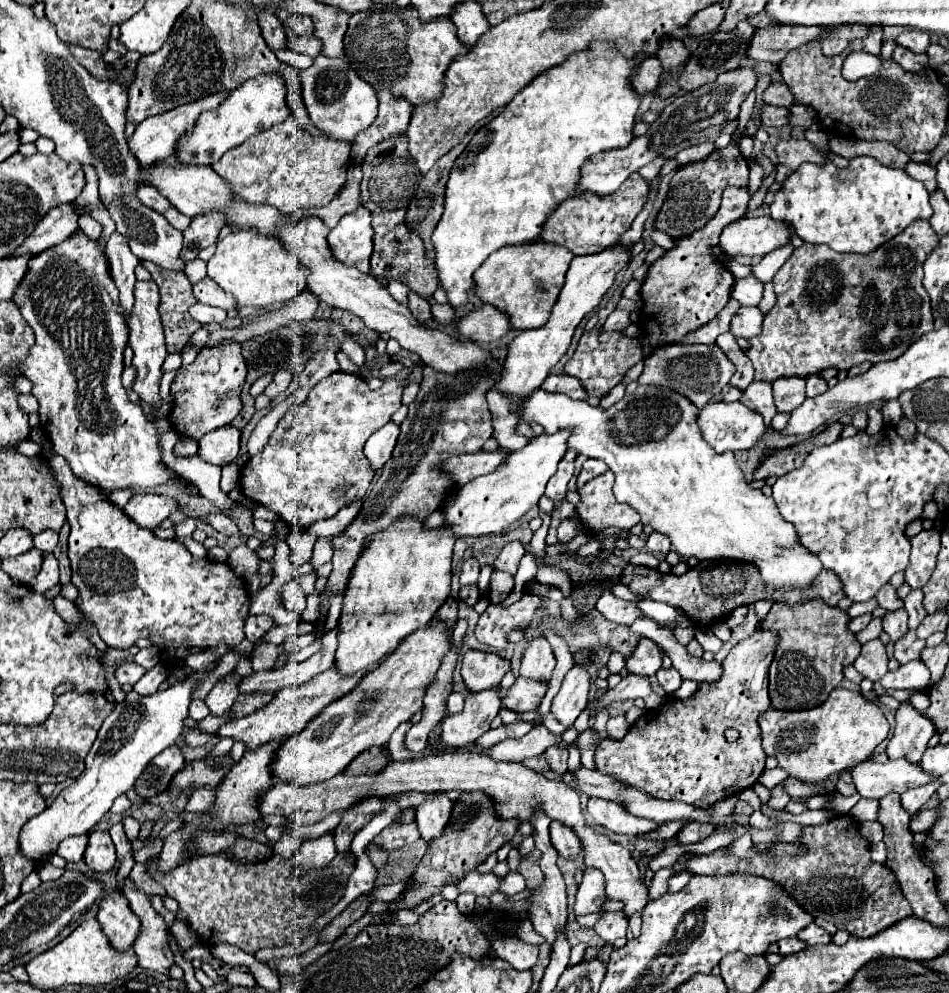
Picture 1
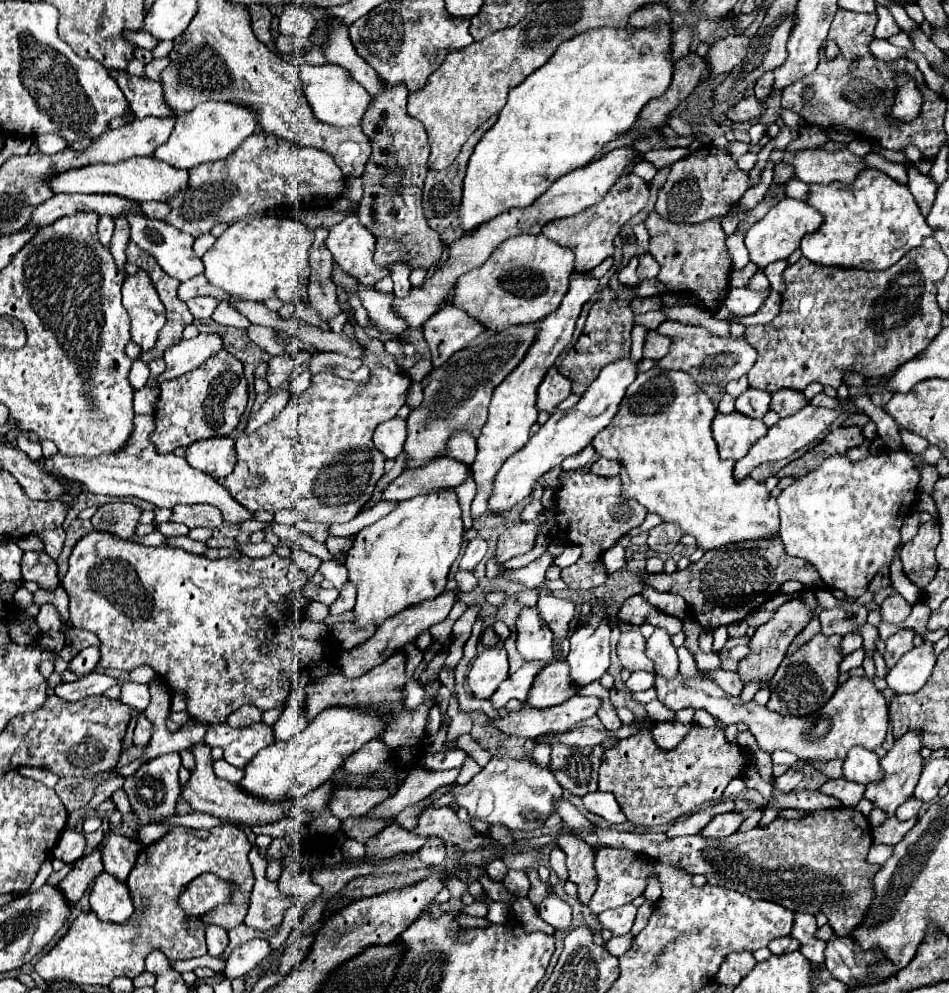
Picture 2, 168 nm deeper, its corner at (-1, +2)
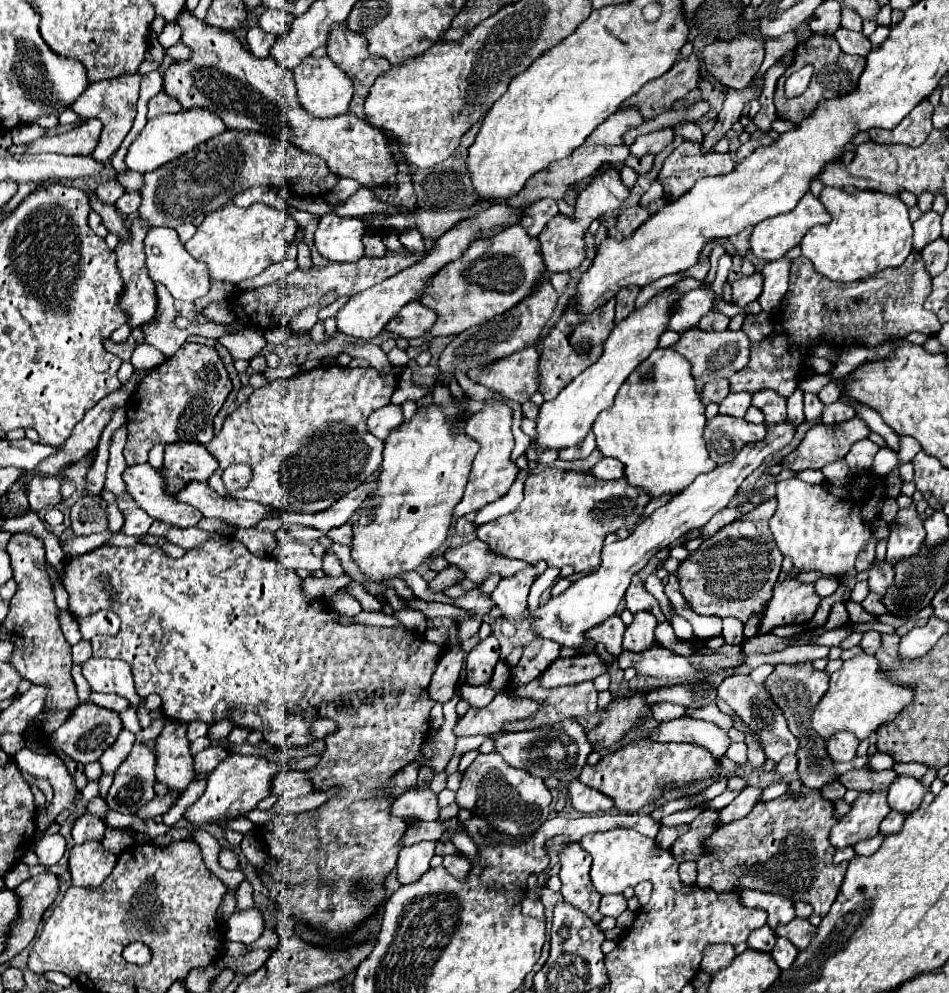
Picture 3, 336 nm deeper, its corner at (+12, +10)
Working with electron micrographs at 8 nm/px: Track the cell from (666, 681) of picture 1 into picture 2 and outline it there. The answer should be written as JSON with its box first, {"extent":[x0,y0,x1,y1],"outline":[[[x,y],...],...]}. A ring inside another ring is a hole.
{"extent":[647,630,679,680],"outline":[[[655,630],[653,636],[647,640],[647,656],[653,660],[655,664],[655,674],[671,680],[677,678],[677,668],[679,668],[679,660],[677,660],[677,650],[671,644],[671,636],[665,630]]]}

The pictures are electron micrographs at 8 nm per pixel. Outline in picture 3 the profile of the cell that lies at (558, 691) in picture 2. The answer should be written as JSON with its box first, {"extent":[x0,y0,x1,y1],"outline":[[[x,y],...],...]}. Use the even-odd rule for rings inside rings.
{"extent":[540,654,608,688],"outline":[[[580,654],[572,658],[558,658],[542,676],[540,682],[544,688],[558,688],[562,684],[574,684],[584,680],[594,680],[596,676],[608,670],[606,662],[596,654]]]}

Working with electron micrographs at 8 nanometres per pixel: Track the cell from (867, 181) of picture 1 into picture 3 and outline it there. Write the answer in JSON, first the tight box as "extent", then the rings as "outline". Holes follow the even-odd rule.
{"extent":[800,186,912,282],"outline":[[[826,186],[820,202],[826,206],[832,222],[808,230],[800,248],[826,278],[834,282],[864,280],[886,268],[902,266],[912,252],[912,222],[908,218],[908,206],[898,196]]]}

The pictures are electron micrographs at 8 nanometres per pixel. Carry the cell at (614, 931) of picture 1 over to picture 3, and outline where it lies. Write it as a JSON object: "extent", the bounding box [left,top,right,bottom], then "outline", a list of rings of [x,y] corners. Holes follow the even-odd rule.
{"extent":[600,894,626,918],"outline":[[[622,894],[602,896],[602,900],[600,900],[600,912],[602,912],[604,916],[618,918],[624,910],[626,910],[626,898],[624,898]]]}

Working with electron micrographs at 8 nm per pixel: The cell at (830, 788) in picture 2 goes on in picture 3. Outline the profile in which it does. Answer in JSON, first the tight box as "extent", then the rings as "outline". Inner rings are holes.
{"extent":[840,768,896,792],"outline":[[[858,768],[858,770],[850,770],[842,774],[840,782],[846,788],[854,788],[858,792],[880,792],[880,790],[888,790],[888,786],[894,782],[896,775],[893,769],[874,772],[874,770]]]}

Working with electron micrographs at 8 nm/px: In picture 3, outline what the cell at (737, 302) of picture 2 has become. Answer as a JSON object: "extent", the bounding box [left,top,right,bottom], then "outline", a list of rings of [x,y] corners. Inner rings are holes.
{"extent":[732,272,762,308],"outline":[[[754,272],[750,276],[744,276],[732,284],[732,294],[734,294],[734,304],[744,308],[750,302],[754,302],[762,292],[762,274]]]}

